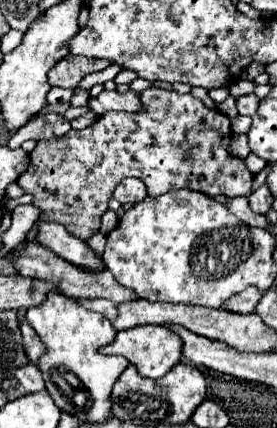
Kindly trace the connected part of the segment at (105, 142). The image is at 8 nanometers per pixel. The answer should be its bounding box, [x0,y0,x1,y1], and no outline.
[17,87,251,241]

